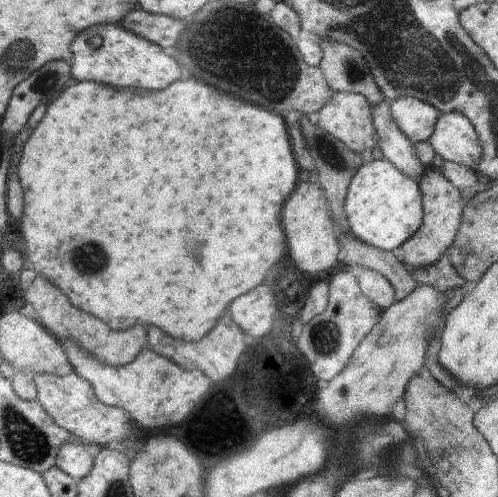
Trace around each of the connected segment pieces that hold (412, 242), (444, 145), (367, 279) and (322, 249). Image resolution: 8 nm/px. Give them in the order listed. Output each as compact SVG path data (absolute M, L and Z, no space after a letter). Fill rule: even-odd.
M438 170L425 171L420 180L420 192L422 192L423 221L422 226L408 239L401 244L398 251L399 259L410 270L431 266L436 263L454 242L458 224L462 224L462 200L460 192L454 184L450 184Z
M459 112L440 114L436 130L429 139L436 155L445 161L456 162L476 171L476 164L482 156L482 144L478 140L477 129Z
M361 268L354 272L360 282L361 291L377 304L382 312L395 303L394 289L385 276L369 268Z
M315 179L298 184L298 192L294 192L294 196L290 196L290 204L286 204L286 216L282 216L282 224L286 224L286 236L290 244L289 260L294 262L294 266L312 276L328 272L336 266L341 243L334 236L334 226L328 214L324 190Z

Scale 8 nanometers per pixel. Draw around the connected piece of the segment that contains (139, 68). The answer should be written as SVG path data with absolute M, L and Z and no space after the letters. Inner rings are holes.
M104 23L92 28L86 28L86 32L78 34L73 40L73 59L71 64L71 74L79 81L104 82L112 86L134 86L134 88L166 88L174 80L182 76L182 70L178 66L176 59L172 60L164 52L160 52L160 46L128 32L122 28L120 23Z

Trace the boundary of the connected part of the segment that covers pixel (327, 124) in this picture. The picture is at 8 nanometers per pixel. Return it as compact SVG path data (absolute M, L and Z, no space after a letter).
M333 92L325 108L318 111L316 126L342 141L350 151L372 150L378 144L373 107L358 93Z

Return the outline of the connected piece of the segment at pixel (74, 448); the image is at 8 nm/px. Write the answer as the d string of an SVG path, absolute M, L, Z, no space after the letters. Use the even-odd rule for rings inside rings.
M79 439L70 440L58 450L55 467L77 480L86 478L93 468L93 452Z

